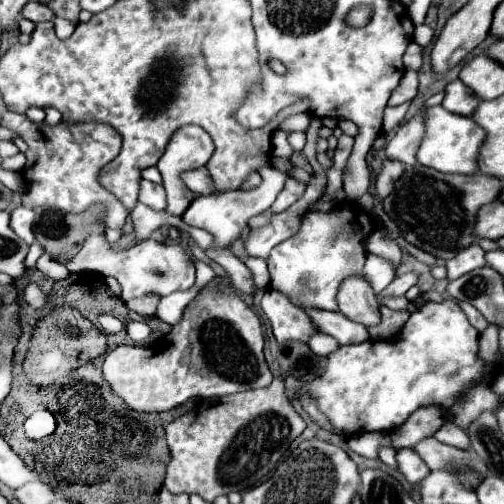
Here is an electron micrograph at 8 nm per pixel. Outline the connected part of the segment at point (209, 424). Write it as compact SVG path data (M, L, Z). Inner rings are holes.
M273 378L271 386L267 388L203 400L195 410L167 424L165 430L167 430L171 460L167 464L163 486L171 494L199 494L203 500L213 502L217 496L227 496L229 492L241 492L263 482L265 476L269 476L275 470L277 462L287 452L289 444L305 430L305 420L295 412L295 408L287 404L283 380Z

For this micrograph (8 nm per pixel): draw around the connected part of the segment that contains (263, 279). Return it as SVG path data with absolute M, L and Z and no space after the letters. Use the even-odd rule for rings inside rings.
M248 257L244 263L247 268L251 268L255 286L261 288L261 290L265 290L265 288L269 286L269 272L267 272L267 264L265 264L265 260L256 257Z

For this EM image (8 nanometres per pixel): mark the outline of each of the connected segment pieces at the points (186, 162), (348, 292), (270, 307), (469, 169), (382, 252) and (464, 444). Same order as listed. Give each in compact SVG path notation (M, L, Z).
M183 126L173 134L157 164L167 192L167 214L181 216L189 206L187 198L177 198L177 174L205 166L213 150L213 140L201 126Z
M351 276L341 284L337 302L339 302L339 310L349 320L359 322L365 328L379 324L381 312L379 312L377 296L361 276Z
M267 290L261 298L261 310L271 322L273 336L277 342L299 340L307 342L307 338L317 332L313 322L307 318L303 310L289 302L289 298L277 290Z
M433 106L425 114L425 136L417 152L419 164L451 174L477 174L477 156L485 142L485 130L469 116L451 114L443 106Z
M375 230L367 240L367 250L379 258L387 258L393 266L401 262L401 248L393 240L385 240L379 230Z
M445 422L435 434L433 438L437 438L439 442L443 444L449 444L449 446L455 446L455 448L461 448L461 450L467 450L469 448L469 436L465 430L453 426L451 422Z

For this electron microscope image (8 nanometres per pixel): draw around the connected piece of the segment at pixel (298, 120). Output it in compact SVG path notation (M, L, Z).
M305 112L305 114L297 114L297 116L291 116L287 122L285 122L285 130L287 132L293 132L293 130L301 130L305 132L309 128L309 122L311 122L311 116Z

